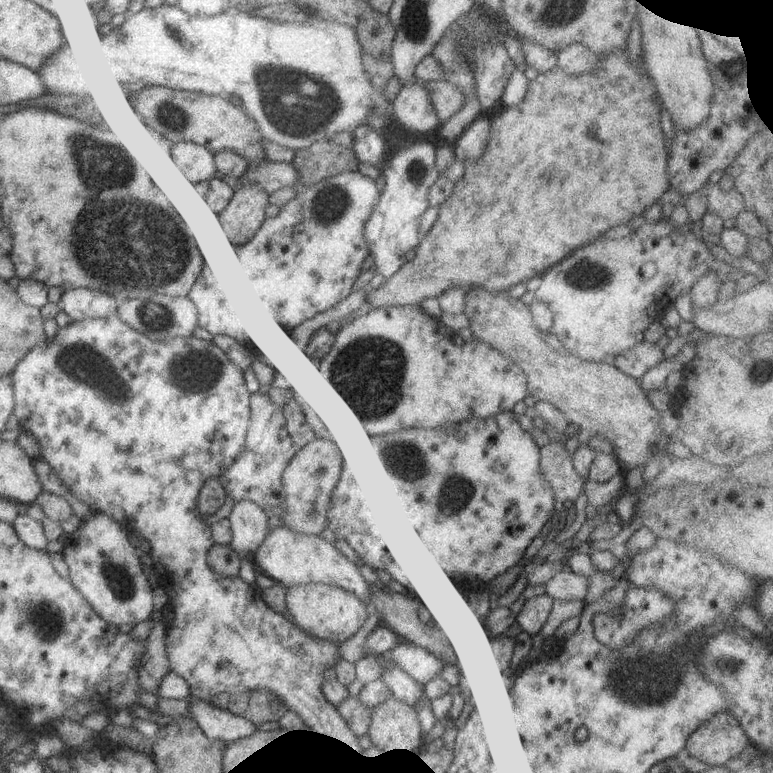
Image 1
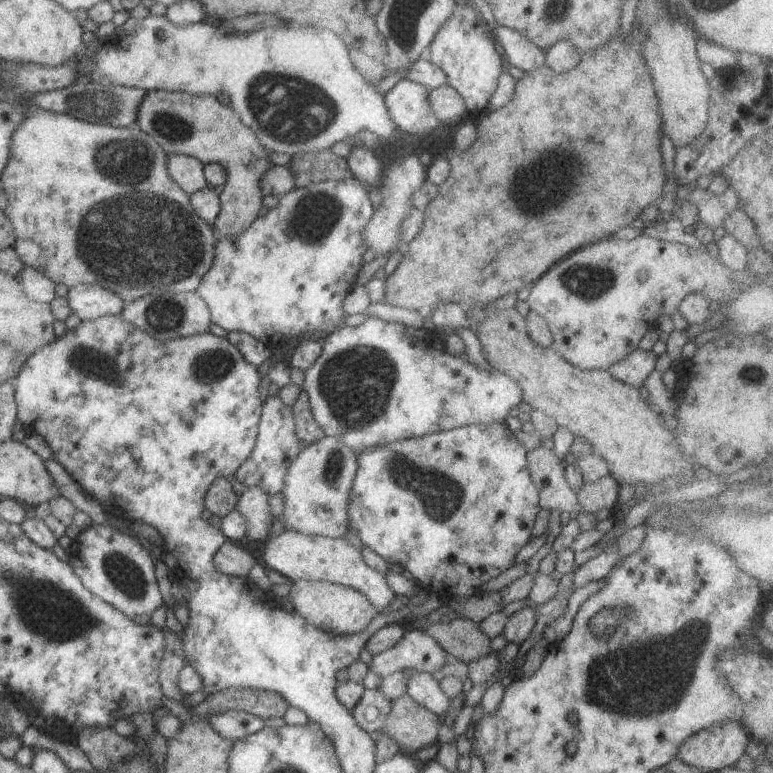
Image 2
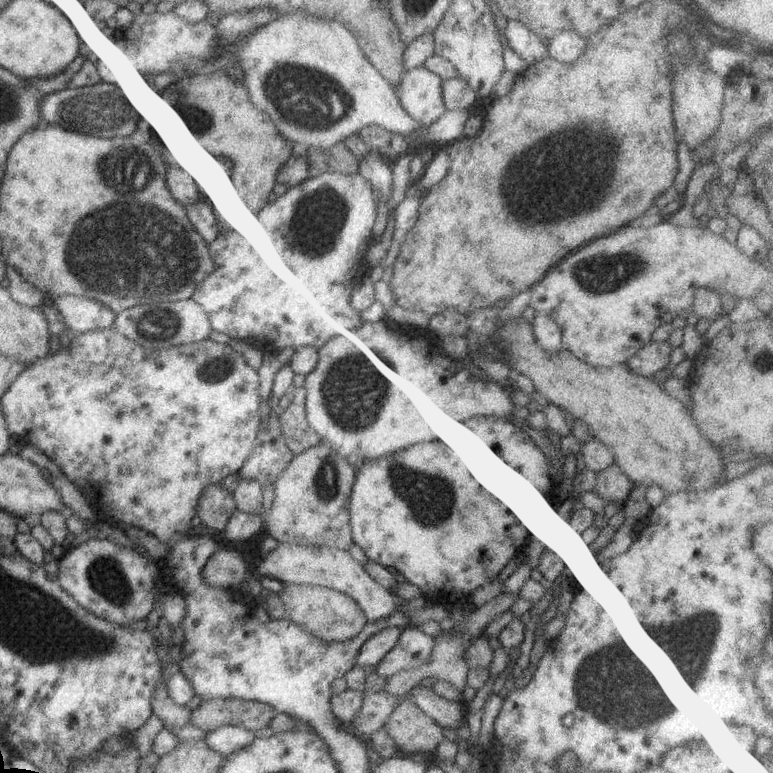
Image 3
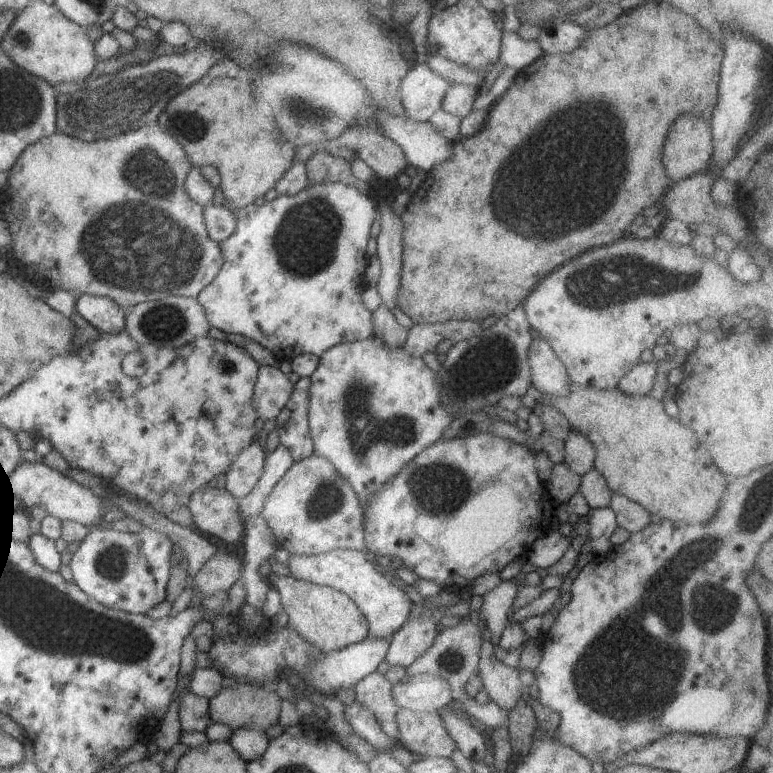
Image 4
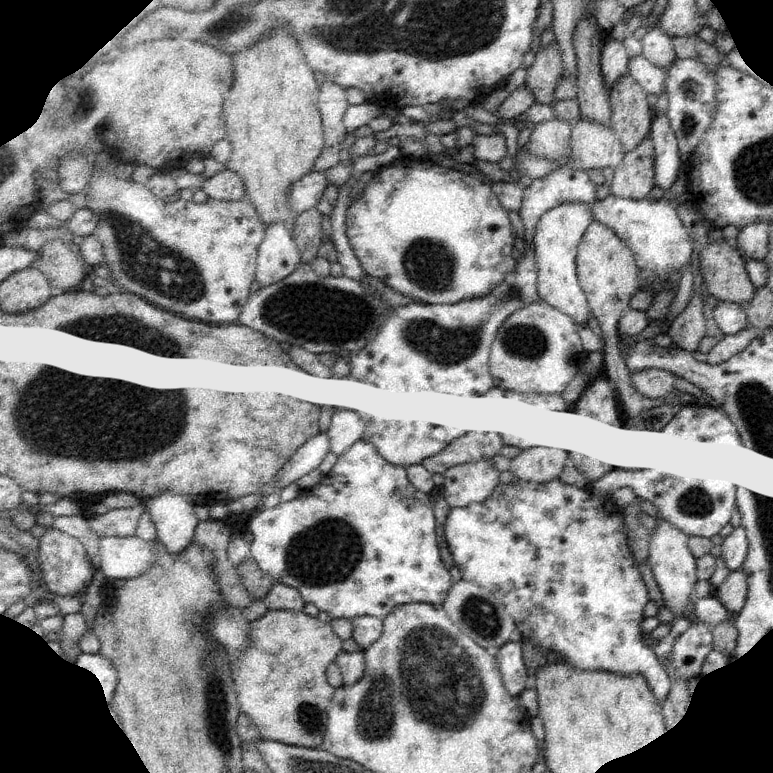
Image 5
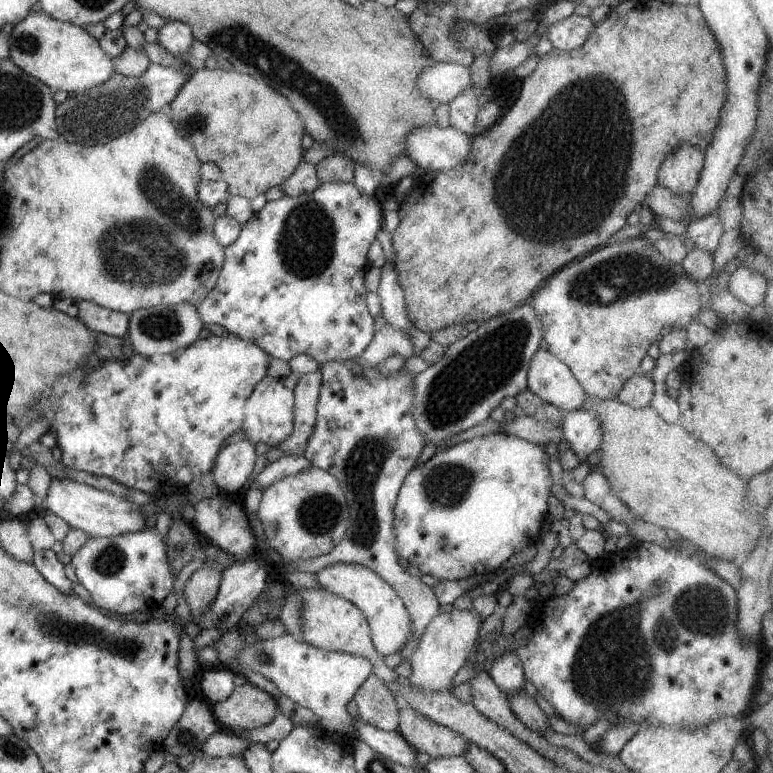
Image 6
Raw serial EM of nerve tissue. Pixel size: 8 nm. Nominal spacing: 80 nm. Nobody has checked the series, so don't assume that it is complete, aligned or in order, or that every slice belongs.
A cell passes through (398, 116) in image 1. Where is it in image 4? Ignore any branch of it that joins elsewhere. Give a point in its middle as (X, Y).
(423, 92)

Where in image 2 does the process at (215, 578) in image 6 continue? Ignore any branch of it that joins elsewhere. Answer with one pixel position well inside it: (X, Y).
(232, 560)

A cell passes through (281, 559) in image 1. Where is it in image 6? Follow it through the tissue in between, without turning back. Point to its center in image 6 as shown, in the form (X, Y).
(390, 625)

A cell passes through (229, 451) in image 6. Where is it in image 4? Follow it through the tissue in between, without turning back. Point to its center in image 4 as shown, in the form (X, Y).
(241, 477)

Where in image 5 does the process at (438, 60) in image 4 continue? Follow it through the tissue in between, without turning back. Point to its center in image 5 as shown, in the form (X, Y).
(89, 537)

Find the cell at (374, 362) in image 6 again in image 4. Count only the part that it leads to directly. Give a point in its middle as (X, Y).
(393, 334)

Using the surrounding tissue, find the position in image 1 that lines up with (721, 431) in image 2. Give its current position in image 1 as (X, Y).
(727, 428)

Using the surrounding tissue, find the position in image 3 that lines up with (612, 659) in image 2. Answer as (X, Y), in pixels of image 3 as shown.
(606, 664)

